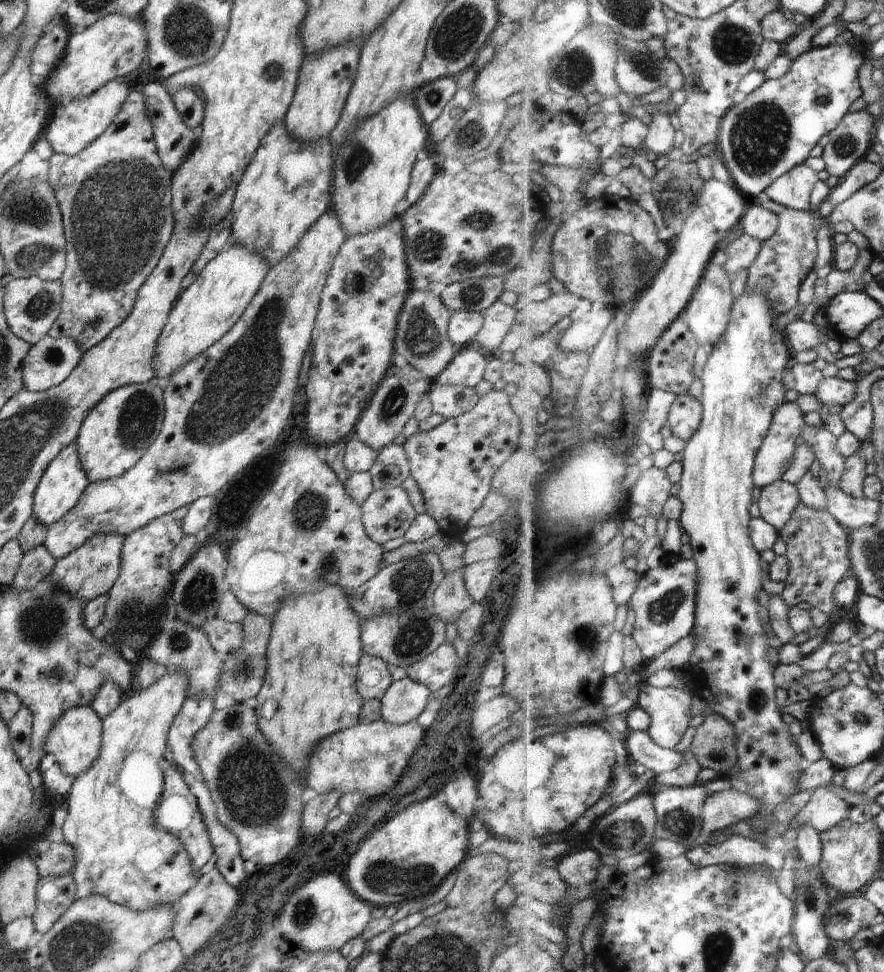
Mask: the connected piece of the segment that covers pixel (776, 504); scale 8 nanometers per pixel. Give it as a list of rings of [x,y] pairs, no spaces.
[[[785,479],[763,488],[758,500],[761,516],[780,532],[792,521],[802,503],[799,486]]]

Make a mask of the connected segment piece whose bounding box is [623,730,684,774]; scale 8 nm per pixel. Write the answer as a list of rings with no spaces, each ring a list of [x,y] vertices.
[[[648,731],[630,732],[626,740],[628,742],[625,741],[623,744],[628,744],[630,754],[626,758],[629,763],[632,762],[632,756],[634,756],[641,765],[644,764],[650,770],[660,774],[660,772],[672,772],[674,768],[678,768],[684,762],[682,754],[660,746]]]

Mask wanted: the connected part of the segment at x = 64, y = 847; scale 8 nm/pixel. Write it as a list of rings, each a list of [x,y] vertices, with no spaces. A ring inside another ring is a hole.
[[[52,842],[46,852],[31,857],[31,860],[41,879],[69,874],[73,871],[75,864],[72,846],[66,842]]]

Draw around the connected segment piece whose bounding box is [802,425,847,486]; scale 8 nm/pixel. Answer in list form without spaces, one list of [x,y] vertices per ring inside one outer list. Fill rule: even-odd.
[[[806,426],[802,434],[803,442],[812,444],[816,452],[819,464],[825,472],[828,486],[840,486],[842,476],[847,467],[847,461],[839,448],[839,438],[832,432],[827,431],[824,426]]]

